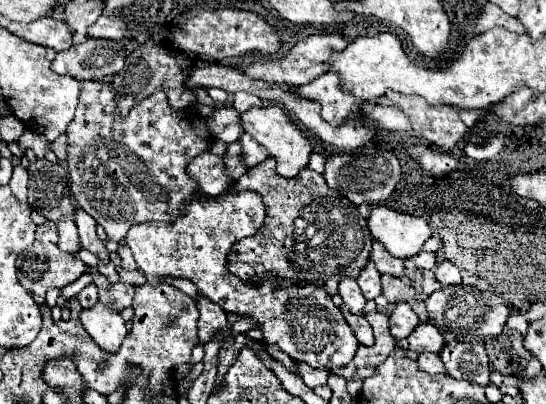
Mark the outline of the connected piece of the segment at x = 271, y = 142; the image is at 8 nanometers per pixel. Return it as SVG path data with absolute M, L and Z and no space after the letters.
M269 105L269 107L251 107L249 111L241 113L241 123L243 123L243 131L249 133L261 147L267 149L269 157L273 157L277 161L277 171L283 177L293 177L297 175L303 167L307 167L309 163L309 155L311 155L311 145L307 141L307 137L299 131L299 127L289 119L289 115L285 113L283 107L279 105Z

